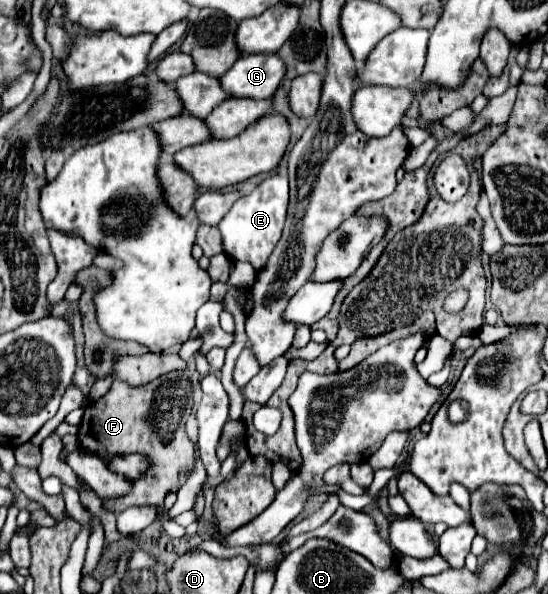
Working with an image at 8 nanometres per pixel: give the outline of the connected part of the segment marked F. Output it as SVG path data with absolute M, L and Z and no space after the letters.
M185 369L185 371L165 373L141 387L129 387L129 383L113 381L105 397L85 407L85 415L77 435L85 451L97 453L105 463L113 455L141 451L151 459L151 465L155 465L149 473L145 473L145 477L135 481L131 493L127 493L117 501L103 501L103 505L109 511L119 513L131 505L157 505L161 515L163 499L177 485L179 469L189 467L193 471L195 467L195 461L191 461L193 449L189 437L185 435L183 425L193 407L195 379L199 381L199 373L193 369Z

